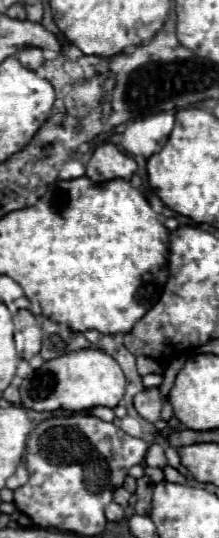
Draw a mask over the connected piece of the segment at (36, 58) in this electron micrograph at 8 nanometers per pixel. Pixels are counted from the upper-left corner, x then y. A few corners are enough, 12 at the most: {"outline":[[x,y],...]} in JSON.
{"outline":[[40,48],[18,52],[22,66],[38,70],[44,64]]}

